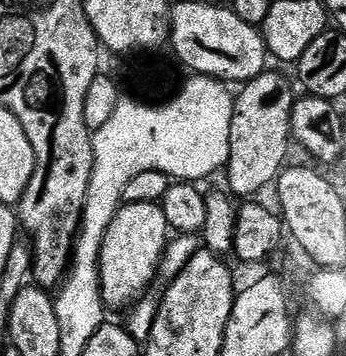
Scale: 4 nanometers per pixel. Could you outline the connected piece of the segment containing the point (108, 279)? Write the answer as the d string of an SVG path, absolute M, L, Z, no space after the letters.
M127 203L117 208L107 229L107 237L103 237L103 249L99 257L101 300L106 308L128 308L148 292L145 290L152 285L153 278L158 278L170 238L167 217L160 203Z

